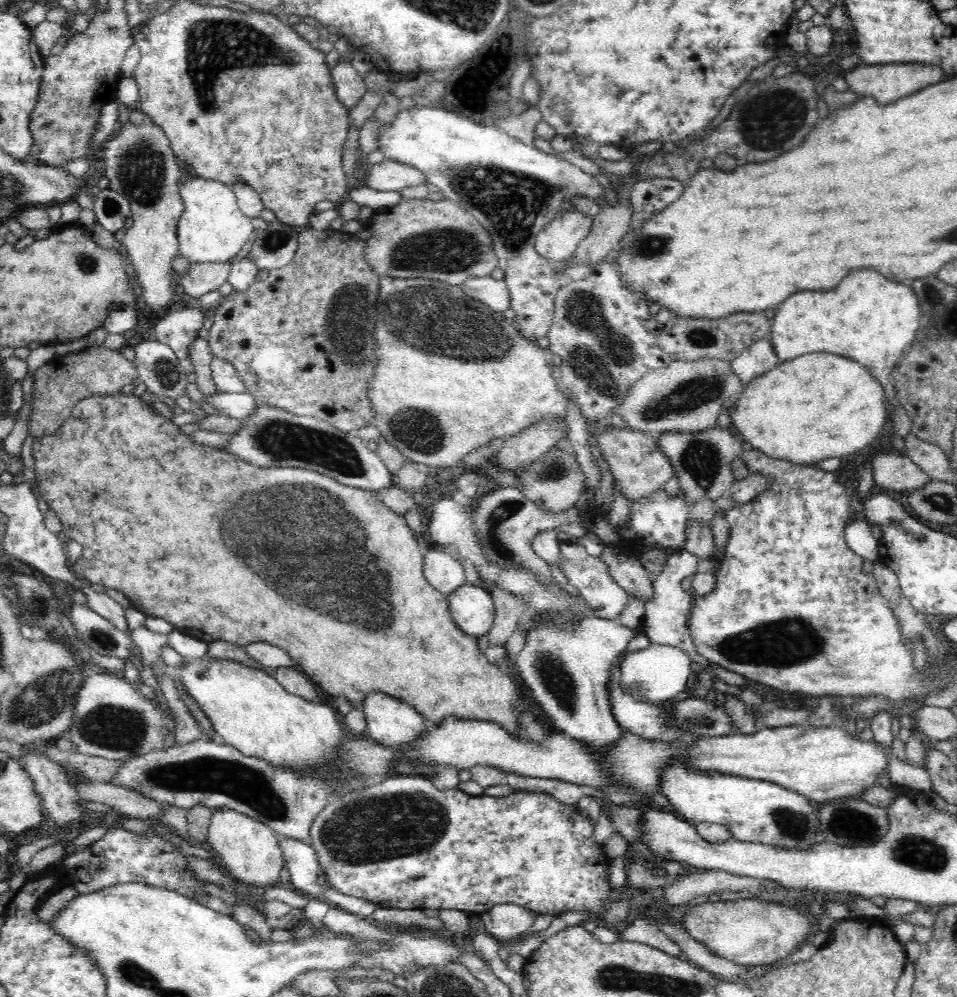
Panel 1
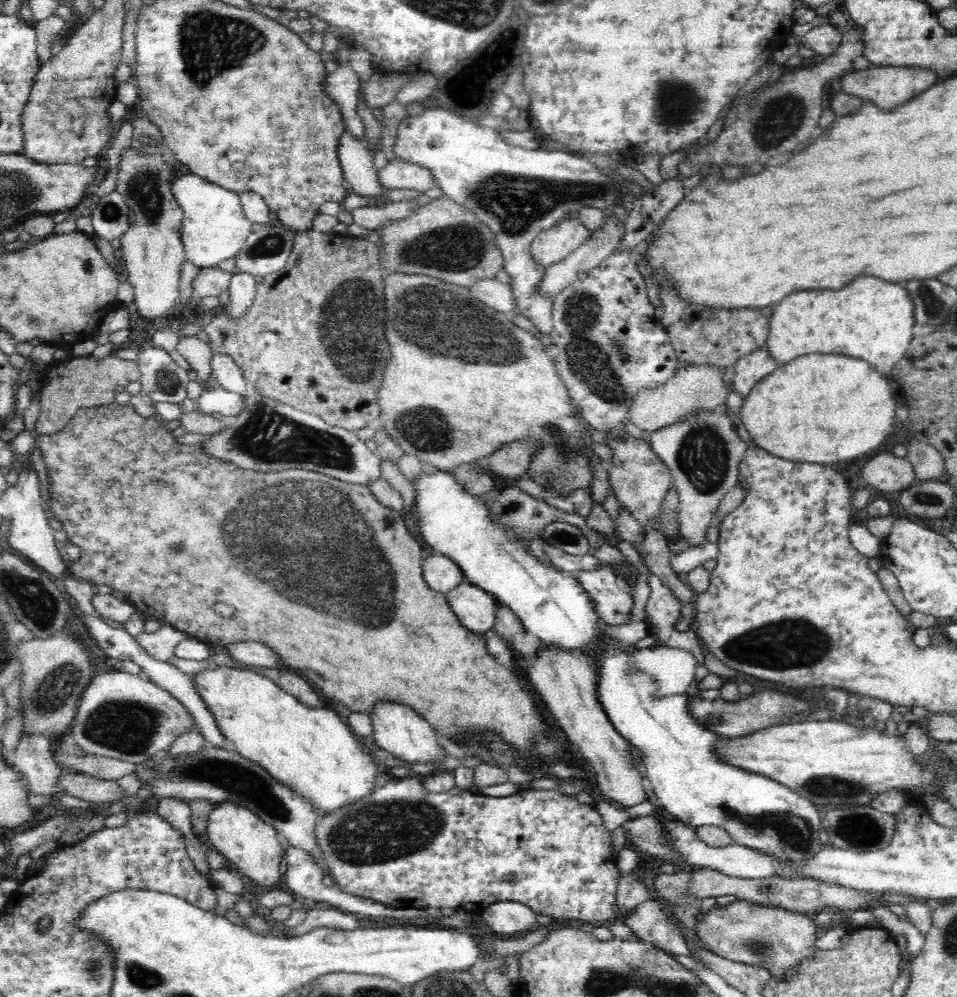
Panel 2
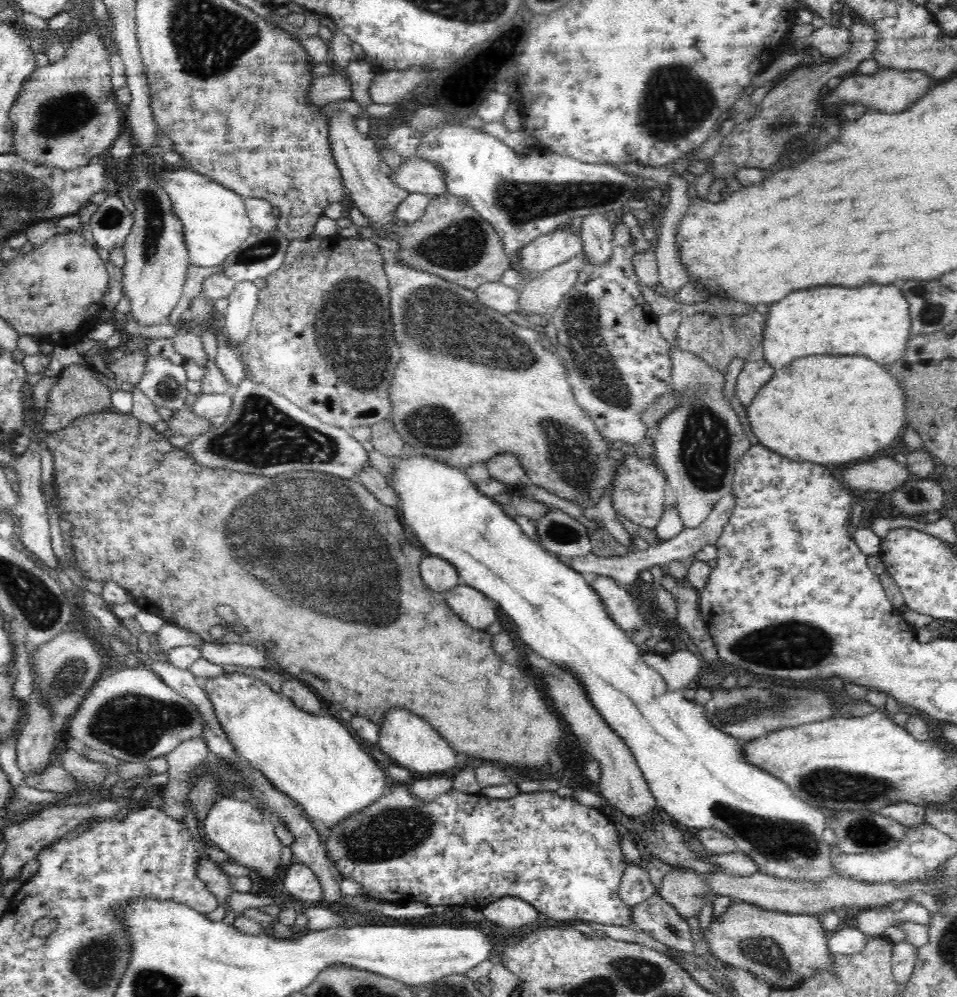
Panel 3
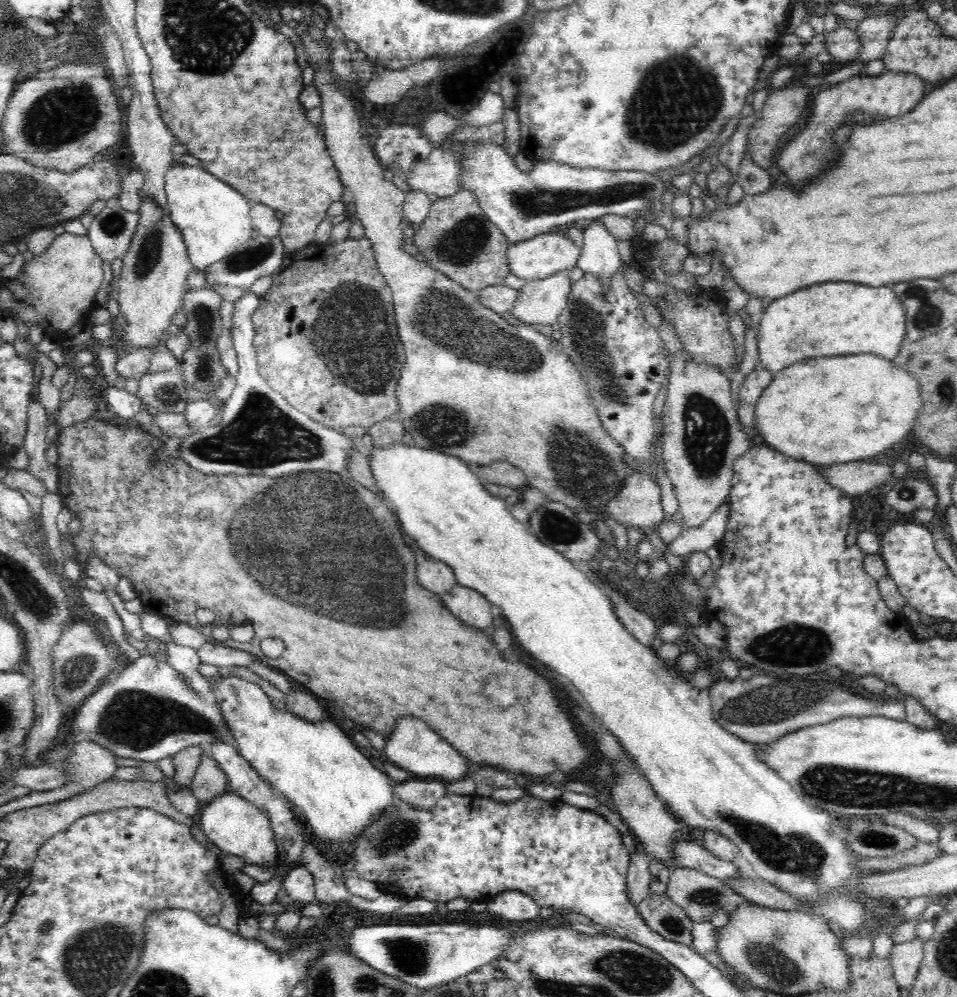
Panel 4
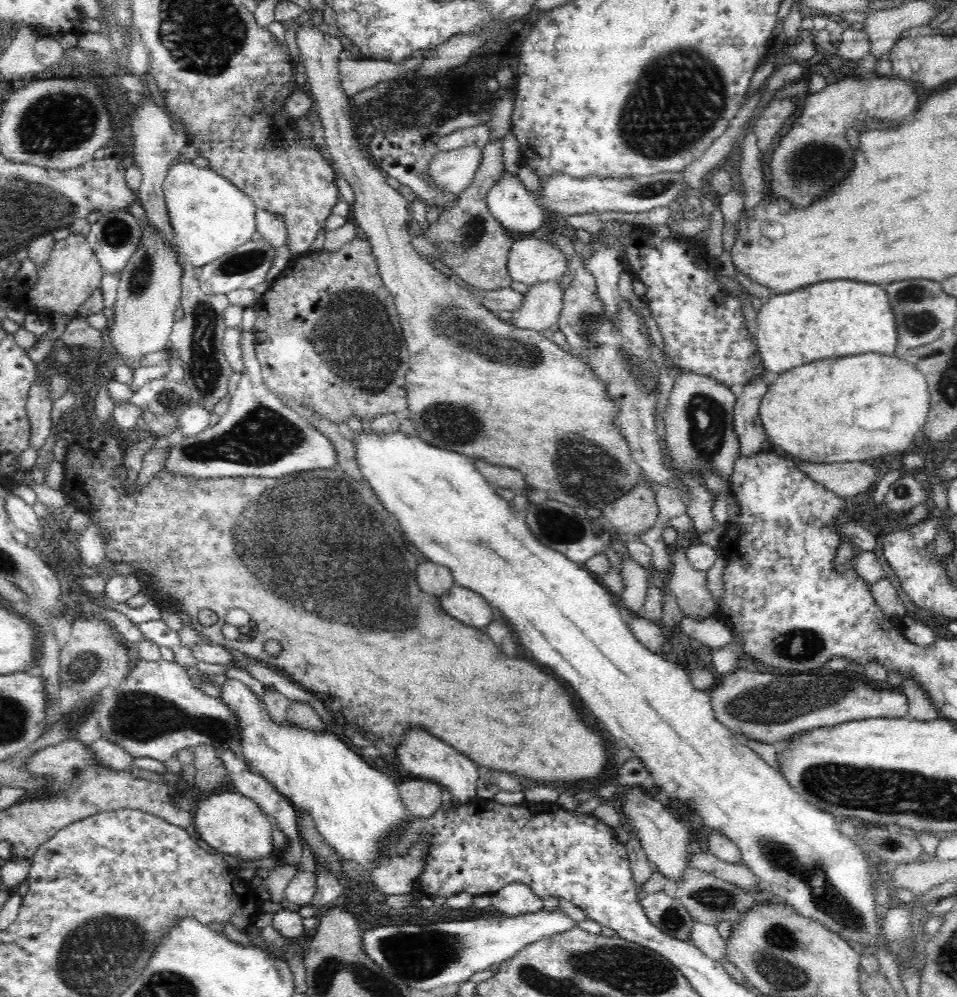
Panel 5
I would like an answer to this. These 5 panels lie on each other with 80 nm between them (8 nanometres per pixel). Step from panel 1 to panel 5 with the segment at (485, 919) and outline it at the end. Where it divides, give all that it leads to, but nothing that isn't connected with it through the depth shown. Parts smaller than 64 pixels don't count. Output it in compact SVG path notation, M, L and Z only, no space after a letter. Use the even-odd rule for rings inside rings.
M512 882L490 895L494 910L504 915L533 913L544 907L541 900L528 886Z

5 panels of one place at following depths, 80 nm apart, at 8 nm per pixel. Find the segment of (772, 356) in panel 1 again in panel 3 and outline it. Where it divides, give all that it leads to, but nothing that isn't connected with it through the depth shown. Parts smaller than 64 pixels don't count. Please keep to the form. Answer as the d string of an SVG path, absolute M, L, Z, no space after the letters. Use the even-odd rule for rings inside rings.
M764 358L748 359L737 378L735 388L735 394L745 409L752 405L756 394L770 381L775 372L776 369L772 369Z

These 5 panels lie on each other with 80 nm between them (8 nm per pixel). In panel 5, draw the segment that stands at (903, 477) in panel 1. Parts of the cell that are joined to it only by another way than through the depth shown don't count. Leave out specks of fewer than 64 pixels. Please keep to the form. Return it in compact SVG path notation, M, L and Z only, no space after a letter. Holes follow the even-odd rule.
M794 461L798 470L844 499L871 490L881 477L881 471L864 461L830 464Z

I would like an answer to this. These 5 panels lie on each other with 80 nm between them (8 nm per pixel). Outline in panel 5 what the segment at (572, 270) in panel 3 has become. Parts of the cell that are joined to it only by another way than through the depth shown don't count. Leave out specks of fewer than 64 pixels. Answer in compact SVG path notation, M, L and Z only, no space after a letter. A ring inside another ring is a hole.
M558 279L528 286L520 308L512 313L512 325L547 334L548 328L559 321L565 291Z

